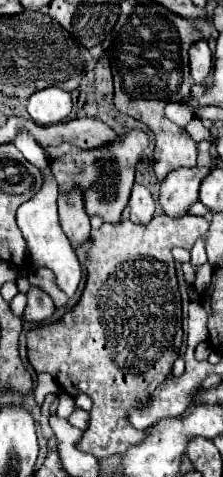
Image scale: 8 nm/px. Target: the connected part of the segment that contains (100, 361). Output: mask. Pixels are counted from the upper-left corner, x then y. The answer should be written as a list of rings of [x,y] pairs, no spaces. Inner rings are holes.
[[[156,215],[148,225],[136,225],[132,221],[120,221],[120,223],[104,223],[100,229],[92,229],[90,231],[90,249],[86,251],[86,269],[88,269],[88,279],[86,279],[86,287],[84,293],[80,297],[80,301],[74,305],[72,311],[68,311],[64,317],[60,319],[52,319],[42,323],[40,327],[34,327],[26,333],[26,341],[28,341],[28,359],[30,365],[34,367],[36,373],[50,373],[60,389],[64,393],[68,393],[70,397],[76,397],[80,393],[86,393],[92,399],[92,409],[90,409],[90,425],[82,435],[80,447],[86,453],[92,453],[98,459],[106,459],[112,455],[122,455],[124,451],[128,451],[132,445],[138,445],[144,441],[146,433],[138,431],[130,421],[128,421],[128,413],[144,407],[150,399],[150,393],[170,375],[172,371],[172,363],[178,359],[180,355],[180,347],[182,347],[182,305],[180,305],[180,291],[178,291],[178,281],[176,281],[176,269],[174,269],[174,259],[170,255],[170,249],[176,247],[184,247],[184,249],[192,249],[196,239],[202,237],[206,233],[206,219],[204,217],[196,217],[196,215],[184,215],[184,219],[168,219],[168,215]]]

